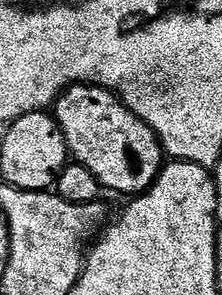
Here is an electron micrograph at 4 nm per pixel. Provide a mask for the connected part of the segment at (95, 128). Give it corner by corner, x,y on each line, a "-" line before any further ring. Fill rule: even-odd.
72,85
56,98
54,116
64,133
71,160
85,165
105,190
127,195
145,193
166,164
166,154
160,148
156,132
131,113
111,89

